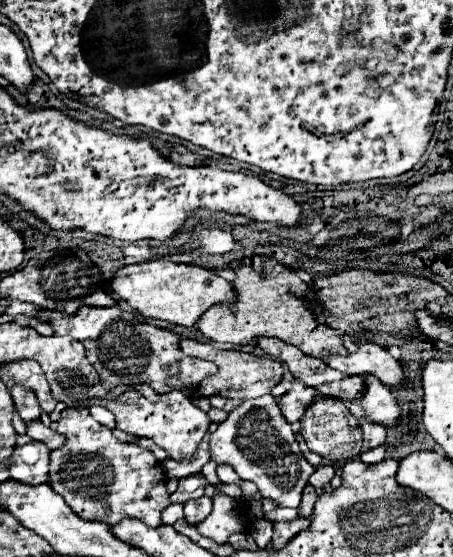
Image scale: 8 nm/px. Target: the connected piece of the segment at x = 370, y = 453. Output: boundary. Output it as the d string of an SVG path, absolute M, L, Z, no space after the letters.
M379 446L379 448L373 448L373 450L367 450L359 456L361 462L367 462L367 464L375 464L375 462L381 462L385 458L385 446Z

